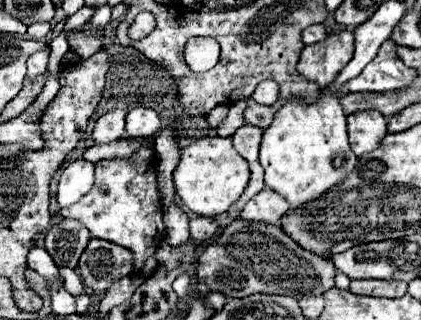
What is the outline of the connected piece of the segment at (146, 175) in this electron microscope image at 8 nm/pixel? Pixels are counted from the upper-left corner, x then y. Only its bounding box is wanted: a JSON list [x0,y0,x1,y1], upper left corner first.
[61,148,165,270]

